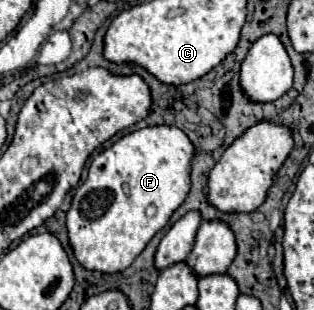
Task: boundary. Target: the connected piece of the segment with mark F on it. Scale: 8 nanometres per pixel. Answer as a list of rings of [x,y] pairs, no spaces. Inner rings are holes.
[[[147,126],[99,152],[67,212],[67,236],[85,270],[115,274],[131,266],[147,242],[169,222],[189,192],[193,144],[175,126]]]

